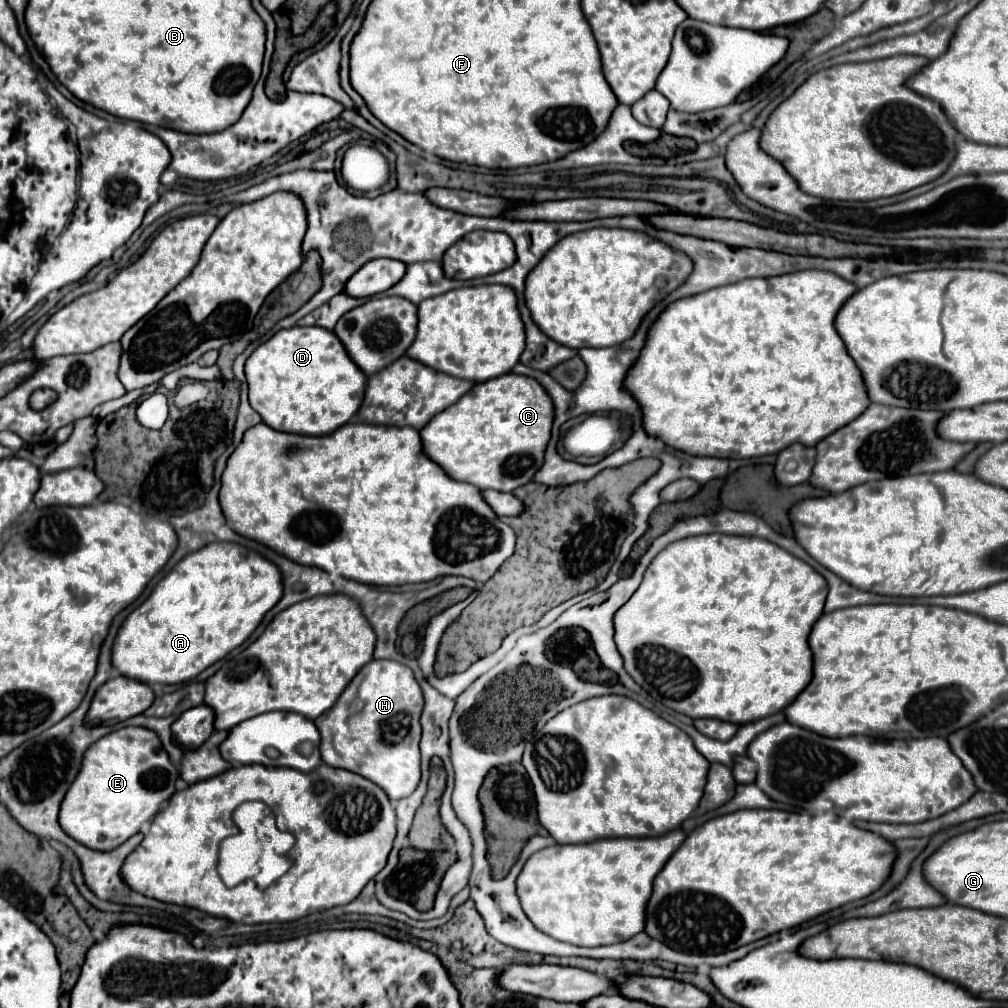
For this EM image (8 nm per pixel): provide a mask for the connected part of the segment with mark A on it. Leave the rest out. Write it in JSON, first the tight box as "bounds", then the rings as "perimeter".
{"bounds":[112,542,284,684],"perimeter":[[[212,542],[184,556],[172,572],[158,582],[146,602],[124,620],[112,650],[114,668],[118,674],[144,684],[178,684],[196,678],[202,670],[246,642],[264,614],[276,606],[284,594],[284,580],[280,574],[276,564],[234,542]]]}

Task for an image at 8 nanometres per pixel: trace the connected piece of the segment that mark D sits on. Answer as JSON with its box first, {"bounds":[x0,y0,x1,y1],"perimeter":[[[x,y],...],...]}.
{"bounds":[246,326,368,436],"perimeter":[[[300,326],[280,330],[266,344],[258,346],[246,362],[246,378],[248,378],[248,398],[252,402],[252,408],[262,416],[264,424],[280,432],[306,434],[306,436],[326,436],[332,434],[338,426],[350,422],[350,418],[358,412],[364,400],[368,380],[364,372],[348,356],[344,344],[332,330],[300,328]]]}

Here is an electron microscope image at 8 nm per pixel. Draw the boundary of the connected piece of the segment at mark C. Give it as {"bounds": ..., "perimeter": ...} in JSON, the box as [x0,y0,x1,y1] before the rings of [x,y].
{"bounds":[420,374,554,492],"perimeter":[[[504,374],[484,384],[476,384],[468,394],[464,394],[456,404],[436,414],[426,428],[422,428],[420,436],[424,442],[426,454],[440,464],[450,478],[466,480],[480,490],[494,488],[500,492],[512,492],[532,480],[532,476],[540,470],[544,462],[544,452],[550,440],[554,422],[554,404],[548,392],[530,376]]]}

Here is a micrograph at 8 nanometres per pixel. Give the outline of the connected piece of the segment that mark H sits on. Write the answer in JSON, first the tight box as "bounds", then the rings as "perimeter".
{"bounds":[316,660,424,800],"perimeter":[[[372,660],[368,662],[348,684],[348,688],[342,692],[338,702],[326,710],[318,720],[316,726],[322,734],[322,760],[328,766],[354,770],[356,774],[364,774],[364,778],[376,782],[388,798],[400,800],[412,794],[420,782],[420,714],[424,708],[422,688],[416,682],[412,670],[400,662],[394,660]]]}

